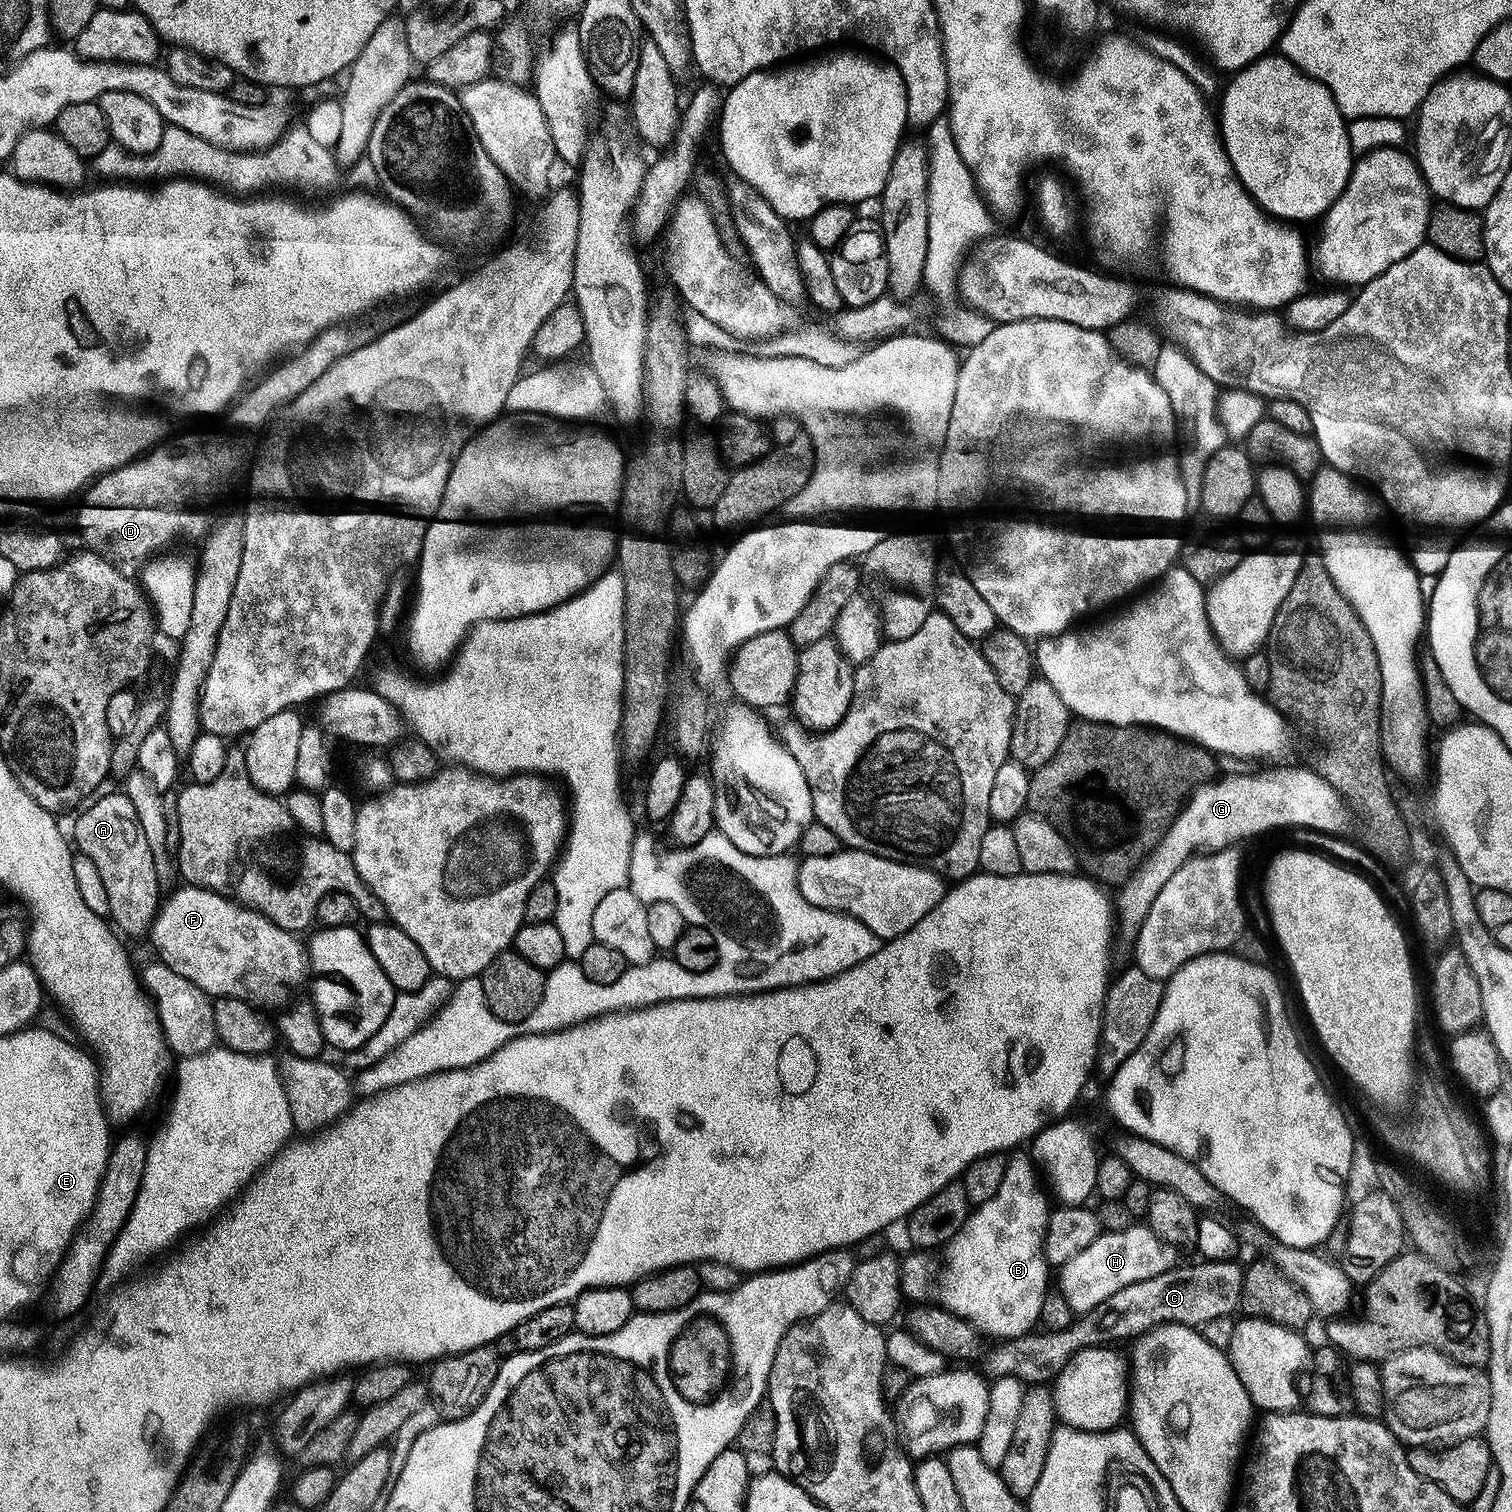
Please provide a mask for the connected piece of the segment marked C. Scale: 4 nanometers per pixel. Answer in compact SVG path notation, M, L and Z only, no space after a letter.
M1235 1259L1199 1263L1188 1264L1185 1268L1168 1268L1157 1276L1156 1273L1149 1274L1145 1280L1118 1290L1118 1294L1110 1294L1110 1298L1106 1298L1094 1312L1085 1312L1073 1319L1064 1330L1033 1330L1026 1336L1005 1339L997 1343L1000 1344L997 1348L989 1347L983 1353L979 1371L992 1380L1014 1376L1028 1386L1048 1384L1055 1381L1070 1358L1083 1348L1108 1346L1116 1342L1112 1340L1128 1342L1164 1324L1181 1324L1200 1330L1206 1322L1214 1322L1214 1318L1232 1316L1240 1306L1244 1268L1236 1265Z

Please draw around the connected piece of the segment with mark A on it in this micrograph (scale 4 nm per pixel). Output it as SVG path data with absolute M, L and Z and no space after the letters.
M116 790L101 800L95 800L93 799L93 804L89 803L83 809L85 812L77 818L76 825L72 832L70 831L71 839L79 855L90 858L90 862L98 866L98 874L102 877L106 894L110 897L108 916L111 923L125 937L147 937L152 931L152 923L156 921L156 913L162 903L162 880L156 875L154 858L150 854L149 844L146 843L146 834L142 834L142 826L138 826L134 805L123 791Z

